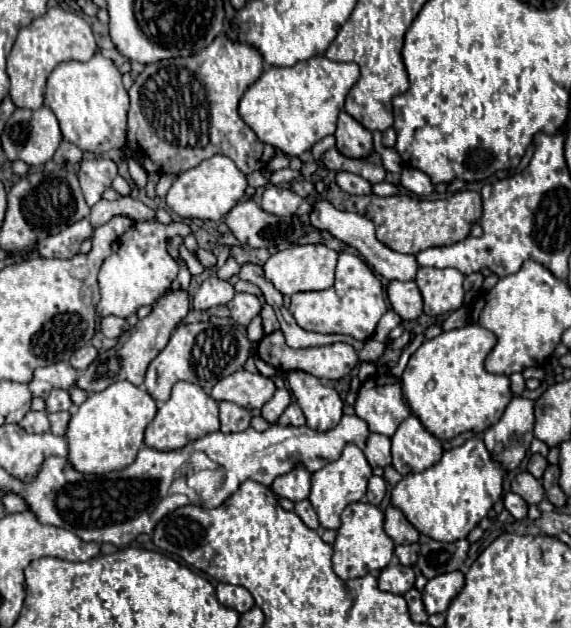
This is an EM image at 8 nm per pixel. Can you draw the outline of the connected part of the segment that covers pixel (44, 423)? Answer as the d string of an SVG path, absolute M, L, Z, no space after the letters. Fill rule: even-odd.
M29 411L21 423L19 423L27 433L43 433L43 431L49 431L49 419L47 419L47 413L41 413L41 411Z

